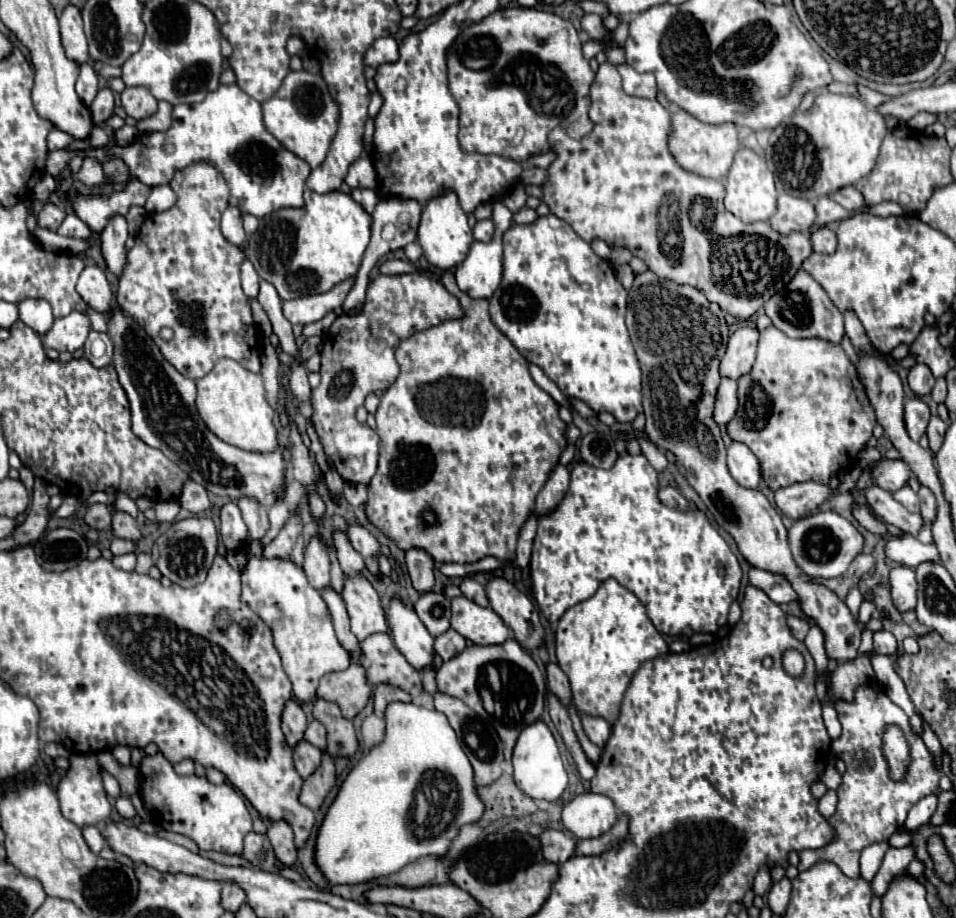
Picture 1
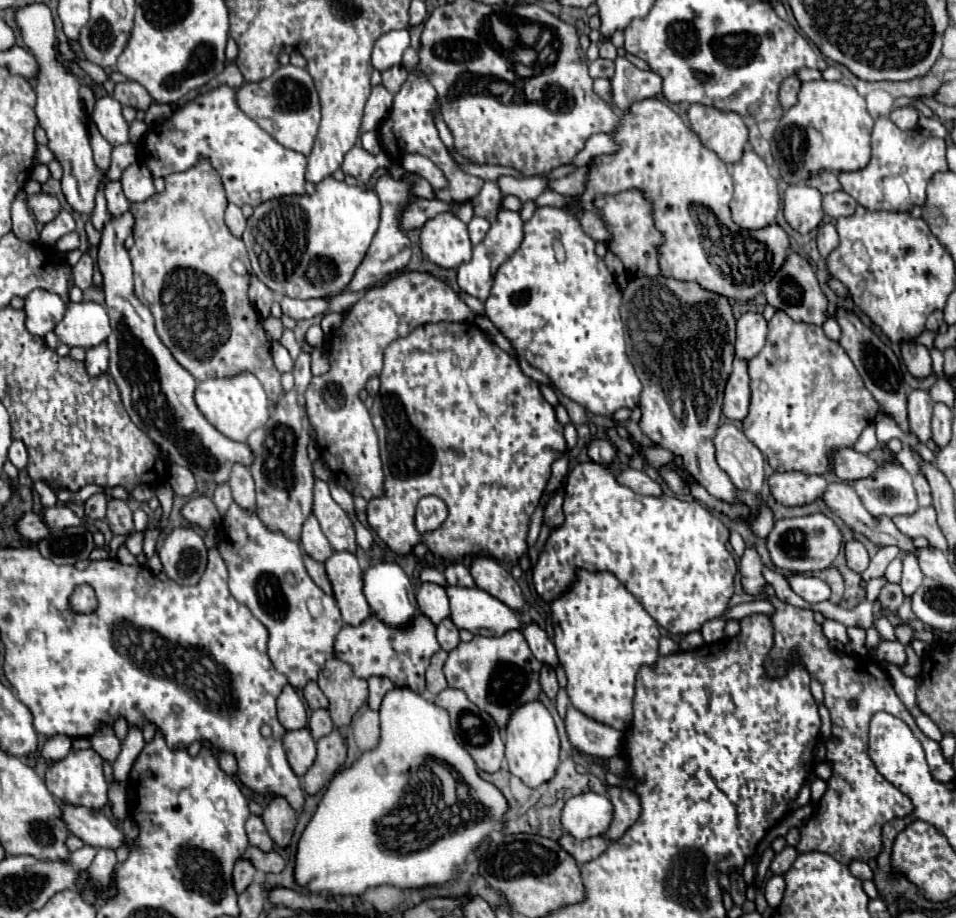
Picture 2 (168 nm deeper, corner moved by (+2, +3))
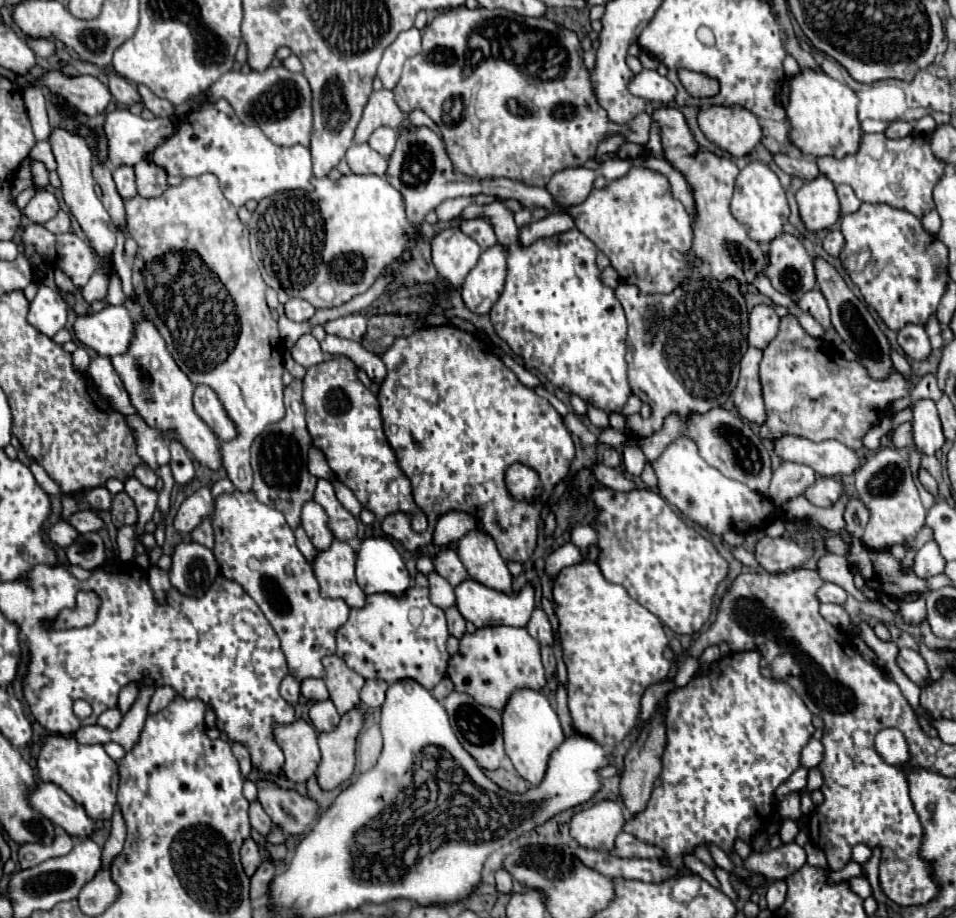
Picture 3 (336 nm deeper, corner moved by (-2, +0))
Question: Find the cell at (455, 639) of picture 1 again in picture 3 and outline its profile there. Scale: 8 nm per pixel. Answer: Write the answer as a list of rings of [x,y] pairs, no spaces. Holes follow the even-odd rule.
[[[449,606],[445,610],[447,614],[447,626],[449,626],[449,634],[455,638],[461,638],[465,634],[465,618],[459,614],[457,606]]]

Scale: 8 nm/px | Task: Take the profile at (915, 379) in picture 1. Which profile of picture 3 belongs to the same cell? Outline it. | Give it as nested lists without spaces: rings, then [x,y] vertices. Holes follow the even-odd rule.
[[[907,324],[899,330],[899,346],[913,360],[925,360],[931,352],[929,336],[927,336],[925,328],[919,324]]]

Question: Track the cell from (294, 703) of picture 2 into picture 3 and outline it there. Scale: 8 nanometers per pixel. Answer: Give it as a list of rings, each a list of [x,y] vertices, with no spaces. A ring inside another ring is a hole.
[[[287,674],[285,678],[283,678],[283,682],[281,682],[281,696],[289,702],[289,704],[297,704],[297,700],[299,700],[299,696],[301,696],[301,692],[299,692],[299,680],[297,678],[293,678],[291,674]]]

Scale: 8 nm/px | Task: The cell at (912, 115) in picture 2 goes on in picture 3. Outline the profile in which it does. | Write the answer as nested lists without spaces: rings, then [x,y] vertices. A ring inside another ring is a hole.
[[[891,122],[887,128],[885,128],[885,136],[887,138],[905,138],[913,132],[913,126],[909,122]]]

